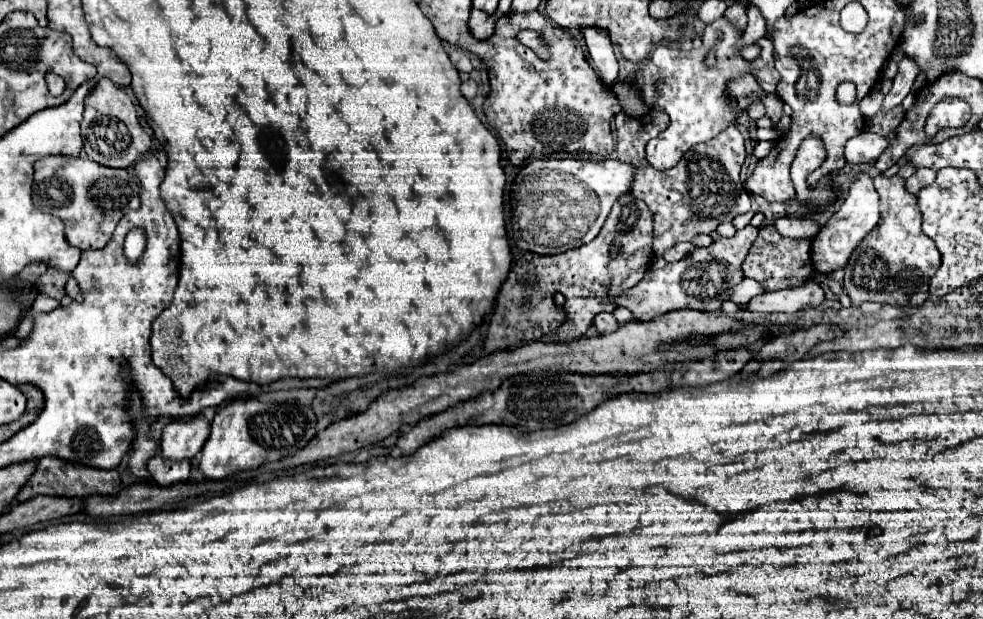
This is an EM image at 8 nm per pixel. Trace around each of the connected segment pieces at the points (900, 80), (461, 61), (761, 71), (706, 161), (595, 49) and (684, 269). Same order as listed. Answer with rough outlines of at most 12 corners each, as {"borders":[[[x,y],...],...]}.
{"borders":[[[902,60],[882,110],[902,104],[912,90],[918,70],[912,60]],[[452,50],[450,60],[458,72],[472,72],[466,52]],[[758,40],[762,54],[754,60],[754,78],[766,92],[776,92],[774,42]],[[616,116],[616,156],[654,214],[654,254],[750,210],[738,126],[670,170],[644,146],[670,123]],[[584,28],[590,58],[602,84],[618,78],[618,60],[610,36]],[[758,228],[648,270],[618,304],[640,322],[718,312]]]}

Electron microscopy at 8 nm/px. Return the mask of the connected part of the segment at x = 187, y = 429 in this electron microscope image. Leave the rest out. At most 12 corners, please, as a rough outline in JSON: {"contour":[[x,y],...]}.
{"contour":[[204,416],[164,428],[160,456],[192,460],[208,440]]}

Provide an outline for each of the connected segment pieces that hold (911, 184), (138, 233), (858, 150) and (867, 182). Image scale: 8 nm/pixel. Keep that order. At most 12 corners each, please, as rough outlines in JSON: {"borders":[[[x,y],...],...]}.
{"borders":[[[920,168],[906,180],[906,190],[918,194],[934,182],[934,170]],[[132,228],[124,242],[128,262],[138,262],[146,250],[146,232]],[[860,132],[850,138],[844,156],[850,164],[876,162],[890,138]],[[858,174],[812,240],[820,274],[844,268],[878,226],[878,192]]]}

